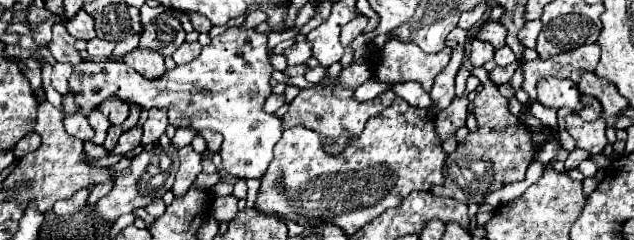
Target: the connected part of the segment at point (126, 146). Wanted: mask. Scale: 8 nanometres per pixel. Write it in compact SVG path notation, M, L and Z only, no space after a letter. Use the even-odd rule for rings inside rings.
M141 126L137 128L131 128L131 130L127 130L127 132L123 132L121 136L119 136L119 142L117 142L117 146L111 150L113 154L127 154L129 150L133 150L133 148L137 148L139 144L141 144Z

